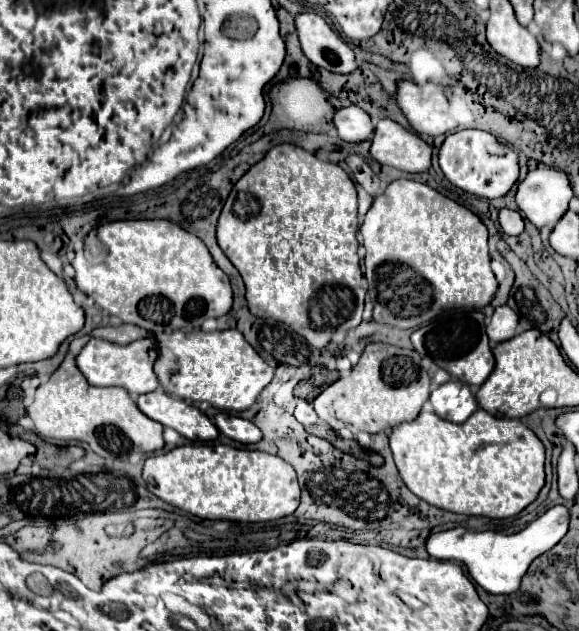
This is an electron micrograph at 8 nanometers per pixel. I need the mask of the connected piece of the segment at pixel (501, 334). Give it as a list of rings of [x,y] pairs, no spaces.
[[[502,305],[502,307],[496,307],[492,321],[486,327],[486,333],[490,337],[490,343],[496,345],[506,339],[512,339],[516,333],[516,327],[518,327],[518,315],[508,305]]]

